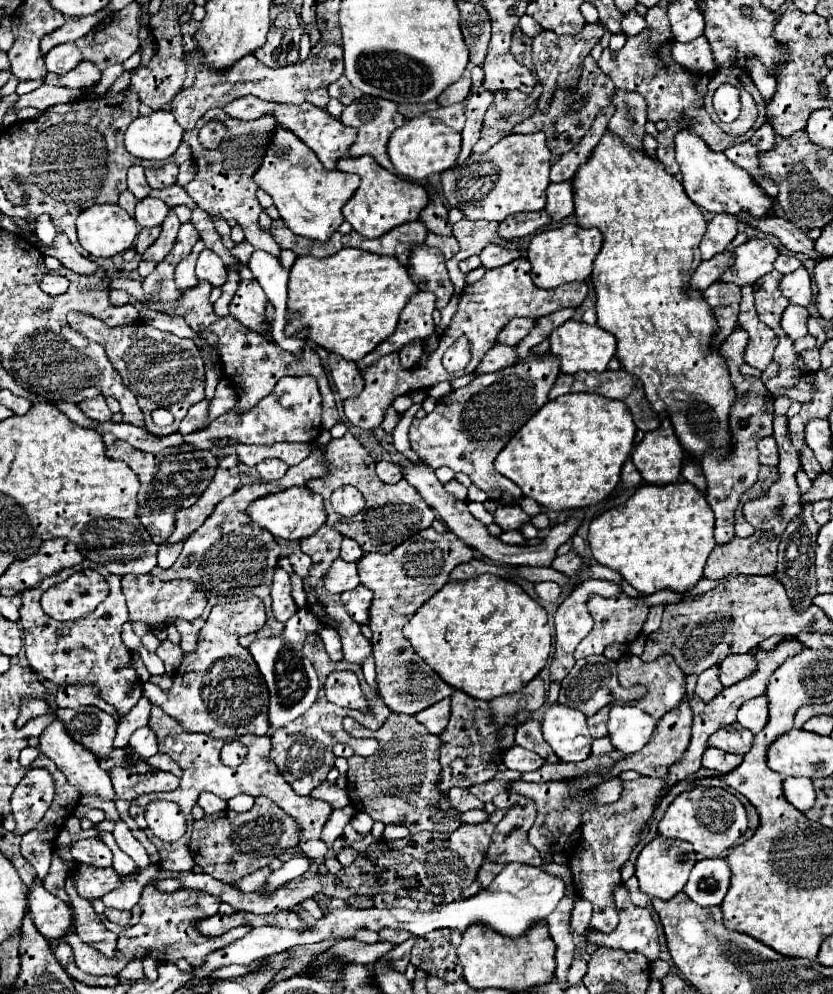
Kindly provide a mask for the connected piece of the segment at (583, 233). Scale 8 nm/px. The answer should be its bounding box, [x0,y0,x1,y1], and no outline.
[527,225,603,289]

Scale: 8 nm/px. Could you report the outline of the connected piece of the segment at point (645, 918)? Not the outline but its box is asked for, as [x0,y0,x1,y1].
[587,883,661,961]

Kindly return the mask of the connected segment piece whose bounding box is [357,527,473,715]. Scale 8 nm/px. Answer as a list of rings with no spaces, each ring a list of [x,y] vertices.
[[[433,527],[421,531],[421,541],[403,541],[391,553],[367,553],[357,561],[361,583],[373,591],[369,609],[369,629],[373,633],[373,657],[377,667],[377,685],[383,703],[395,713],[415,715],[421,709],[451,695],[451,687],[425,665],[403,637],[403,625],[433,593],[447,581],[453,567],[473,559],[473,549],[461,543],[451,531],[439,535]]]

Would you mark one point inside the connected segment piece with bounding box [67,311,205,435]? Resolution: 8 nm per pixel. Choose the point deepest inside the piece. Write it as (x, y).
(163, 370)

